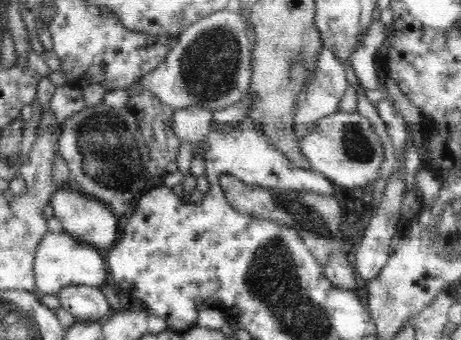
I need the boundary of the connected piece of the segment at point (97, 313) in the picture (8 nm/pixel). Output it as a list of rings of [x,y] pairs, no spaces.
[[[85,285],[64,288],[57,295],[60,308],[70,312],[80,322],[108,320],[115,312],[101,289]]]

